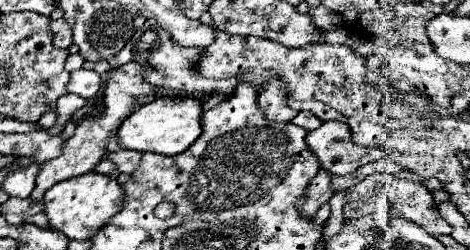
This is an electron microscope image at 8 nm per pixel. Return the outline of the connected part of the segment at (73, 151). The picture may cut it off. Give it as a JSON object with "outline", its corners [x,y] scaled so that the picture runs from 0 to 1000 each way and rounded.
{"outline":[[[272,248],[264,264],[251,264],[243,280],[234,280],[234,312],[226,328],[226,360],[221,360],[221,408],[217,408],[217,432],[213,448],[204,456],[191,456],[187,472],[179,472],[157,544],[145,552],[140,584],[136,584],[136,608],[89,656],[89,680],[81,688],[81,712],[77,712],[77,752],[68,768],[68,800],[89,800],[94,768],[102,752],[111,752],[115,736],[132,728],[132,720],[145,720],[153,704],[170,704],[170,696],[183,696],[183,688],[196,688],[204,672],[204,656],[230,616],[230,568],[234,552],[251,528],[251,504],[289,440],[298,432],[315,384],[332,384],[336,376],[336,352],[323,344],[319,328],[306,320],[306,304],[319,288],[323,272],[302,256],[302,248]]]}

